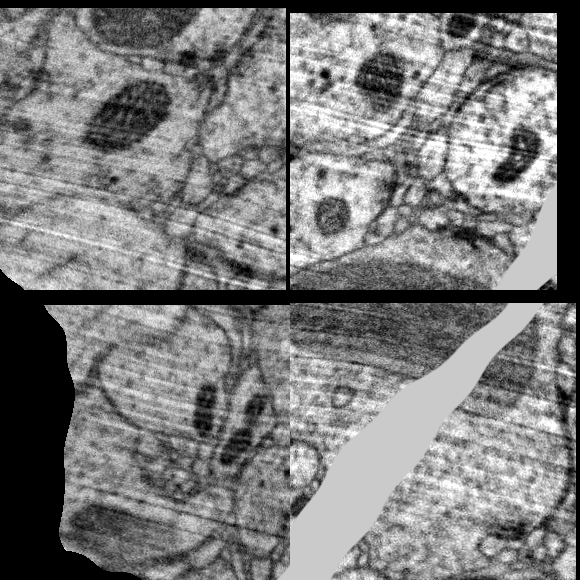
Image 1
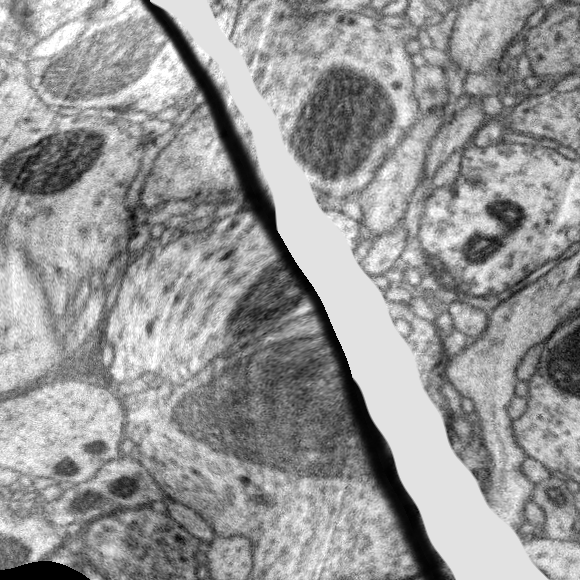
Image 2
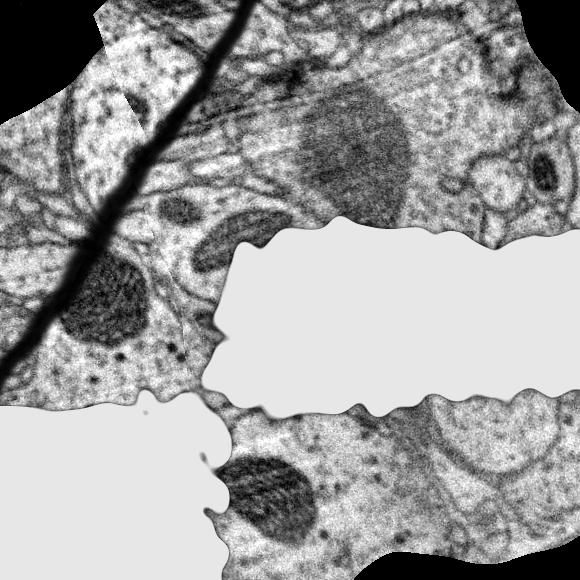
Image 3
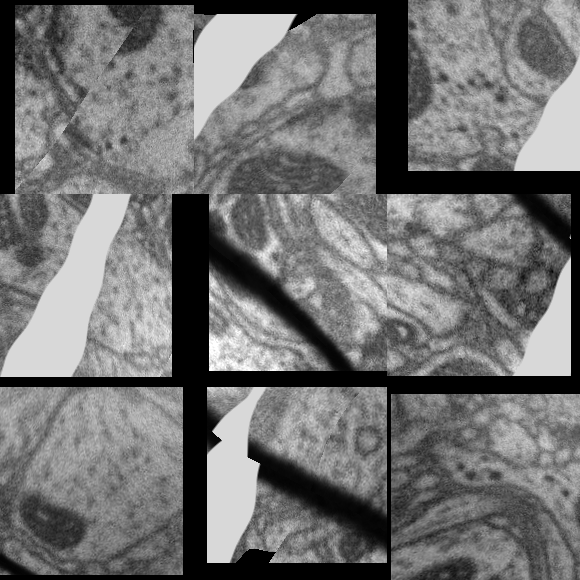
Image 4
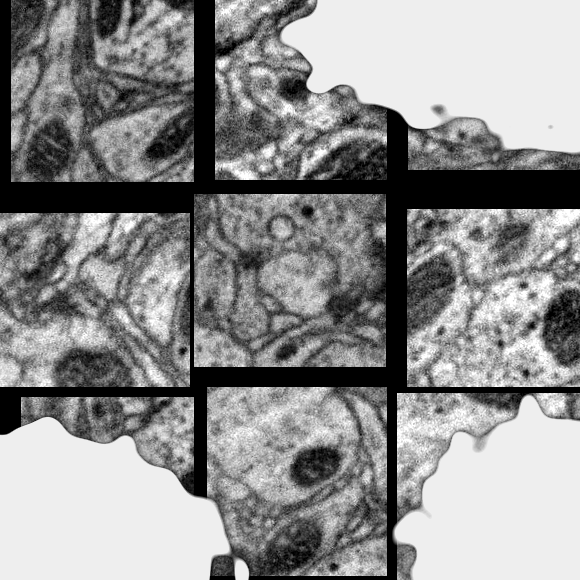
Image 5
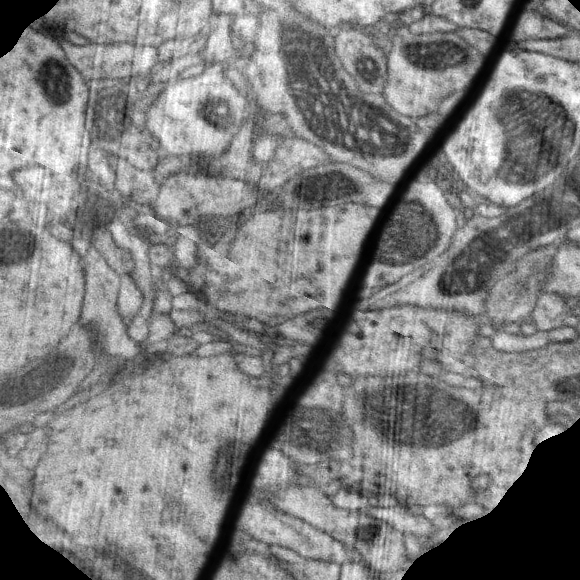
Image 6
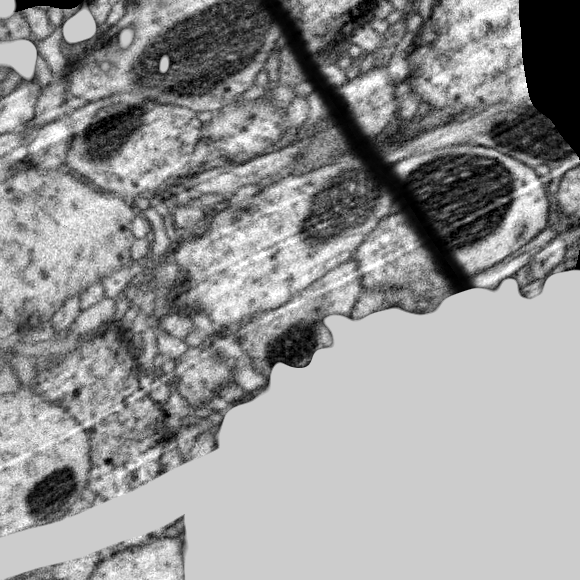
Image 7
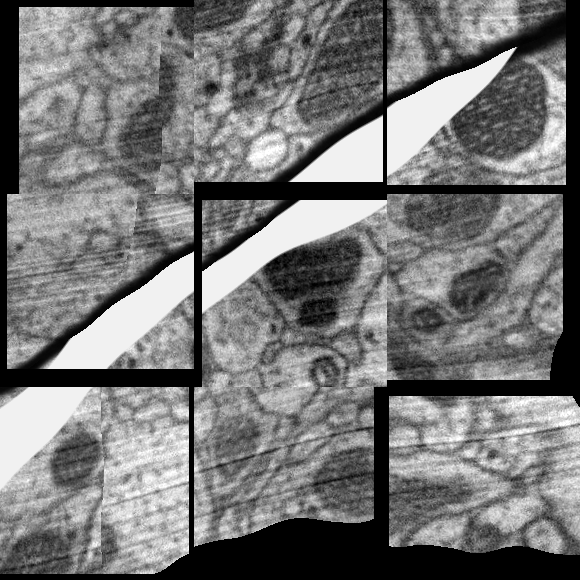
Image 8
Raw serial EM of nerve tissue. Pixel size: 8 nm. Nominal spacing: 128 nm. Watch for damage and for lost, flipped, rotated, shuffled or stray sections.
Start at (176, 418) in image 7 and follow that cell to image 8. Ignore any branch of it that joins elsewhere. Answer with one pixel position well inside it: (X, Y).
(305, 386)

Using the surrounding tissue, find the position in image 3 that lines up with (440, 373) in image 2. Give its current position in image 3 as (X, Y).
(270, 59)

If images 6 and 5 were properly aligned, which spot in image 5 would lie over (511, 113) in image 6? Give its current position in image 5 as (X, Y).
(173, 20)

